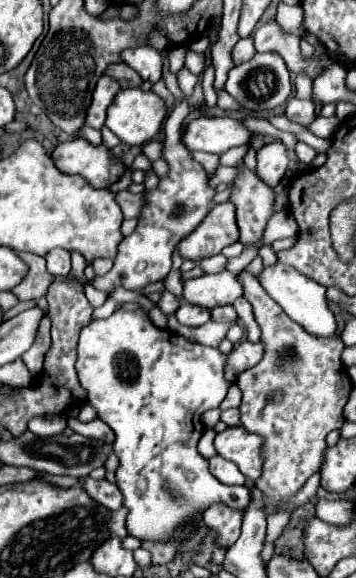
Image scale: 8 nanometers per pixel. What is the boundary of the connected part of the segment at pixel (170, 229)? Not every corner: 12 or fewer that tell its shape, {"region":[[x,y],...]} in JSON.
{"region":[[186,100],[164,122],[170,176],[120,242],[112,270],[86,280],[102,292],[166,278],[174,246],[208,214],[214,188],[180,142]]}

